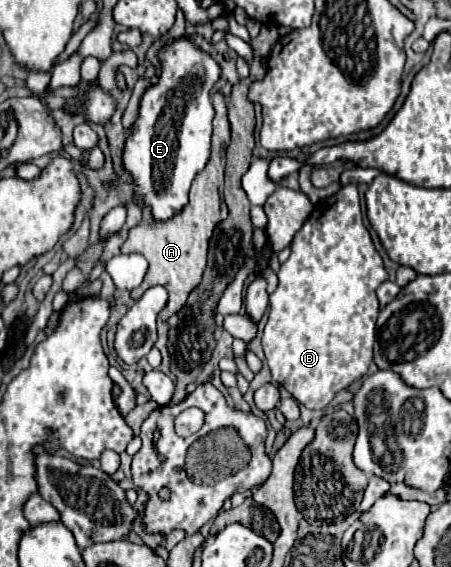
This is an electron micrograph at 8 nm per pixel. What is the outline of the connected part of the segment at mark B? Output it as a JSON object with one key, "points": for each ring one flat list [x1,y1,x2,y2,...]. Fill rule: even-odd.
{"points":[[354,183,344,185,336,195,320,201,294,235,290,247,292,253,278,271,278,287,270,295,270,317,262,335,262,347,272,381,282,385,308,409,324,409,338,391,360,381,372,363,374,329,380,311,376,289,388,279,388,273,364,227,360,195]]}

